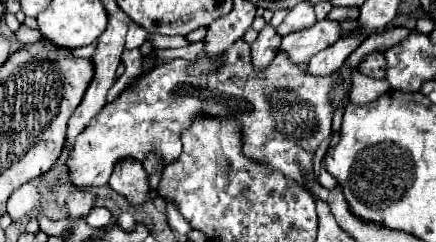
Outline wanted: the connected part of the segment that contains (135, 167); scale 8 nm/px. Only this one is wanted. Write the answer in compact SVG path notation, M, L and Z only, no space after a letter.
M127 158L125 162L117 162L109 186L127 198L131 206L141 206L147 200L151 200L151 188L147 184L147 172L143 170L141 162L133 162L133 158Z

